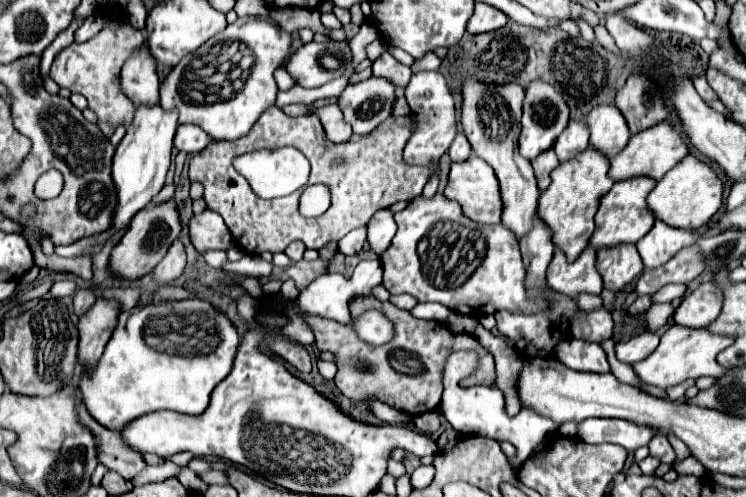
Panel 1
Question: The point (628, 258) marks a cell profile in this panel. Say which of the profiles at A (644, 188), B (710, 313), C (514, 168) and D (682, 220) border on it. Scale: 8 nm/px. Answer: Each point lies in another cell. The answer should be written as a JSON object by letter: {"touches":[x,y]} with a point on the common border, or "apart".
{"A":{"touches":[615,246]},"B":"apart","C":"apart","D":"apart"}

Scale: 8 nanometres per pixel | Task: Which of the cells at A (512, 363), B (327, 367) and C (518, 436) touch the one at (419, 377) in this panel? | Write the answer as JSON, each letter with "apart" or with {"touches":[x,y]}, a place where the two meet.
{"A":{"touches":[489,352]},"B":{"touches":[335,372]},"C":{"touches":[442,387]}}

